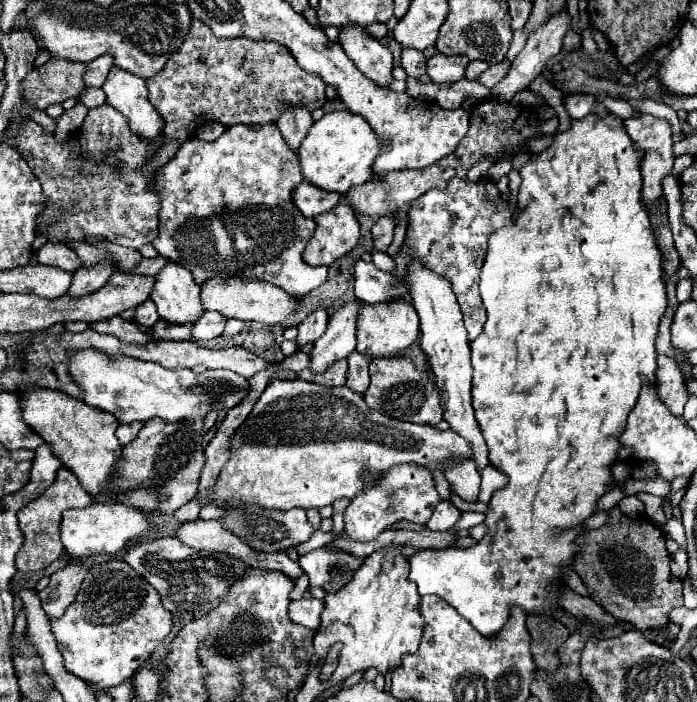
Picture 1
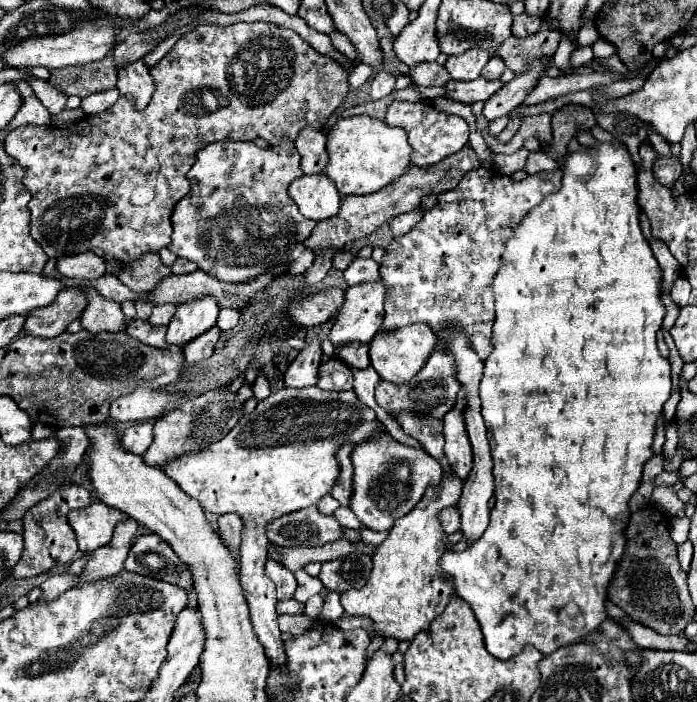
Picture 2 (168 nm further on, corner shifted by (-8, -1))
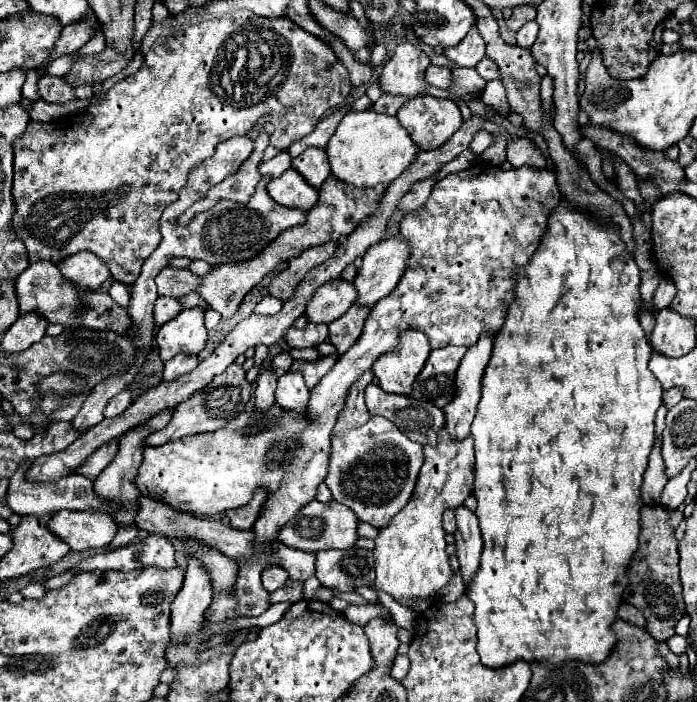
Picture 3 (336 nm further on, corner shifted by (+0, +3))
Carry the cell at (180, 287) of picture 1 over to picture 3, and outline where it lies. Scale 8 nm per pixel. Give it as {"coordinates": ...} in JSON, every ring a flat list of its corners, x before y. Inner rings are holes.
{"coordinates":[[184,309,156,333,160,359,166,363,174,355,198,357,206,345,206,327,202,309]]}

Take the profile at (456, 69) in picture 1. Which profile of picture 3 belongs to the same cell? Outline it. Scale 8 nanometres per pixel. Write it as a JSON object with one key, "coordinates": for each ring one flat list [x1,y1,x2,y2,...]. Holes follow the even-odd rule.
{"coordinates":[[472,27,472,33,468,33,456,47,444,49,444,55,460,67,476,67,476,63,484,59,484,41,478,29]]}

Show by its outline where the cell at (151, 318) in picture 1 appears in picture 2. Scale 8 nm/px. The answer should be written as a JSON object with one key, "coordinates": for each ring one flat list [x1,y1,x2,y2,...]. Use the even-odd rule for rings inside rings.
{"coordinates":[[156,305,148,321,152,325,168,325,168,321,172,319,172,313,174,313,174,305]]}

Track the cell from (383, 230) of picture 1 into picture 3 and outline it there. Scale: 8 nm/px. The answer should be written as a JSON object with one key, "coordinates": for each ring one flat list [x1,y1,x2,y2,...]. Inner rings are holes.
{"coordinates":[[430,175,428,179,422,179,422,181,414,183,414,185,412,185,412,189,410,189,402,199,400,199,398,209,402,209,402,211,410,213,410,211,414,211,414,209,422,207,422,205,426,203,426,199,428,199,428,195,430,195,430,191,432,191,434,183,436,183,436,175]]}

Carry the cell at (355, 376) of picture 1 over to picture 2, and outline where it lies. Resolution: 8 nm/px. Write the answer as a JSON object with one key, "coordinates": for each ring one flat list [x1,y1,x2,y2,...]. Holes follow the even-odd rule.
{"coordinates":[[348,343,346,347,340,347,338,357,346,361,354,369,368,369,370,367,370,357,368,357,368,345,360,343]]}

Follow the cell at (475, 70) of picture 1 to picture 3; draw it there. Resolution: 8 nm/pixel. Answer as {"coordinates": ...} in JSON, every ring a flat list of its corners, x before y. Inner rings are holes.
{"coordinates":[[484,57,484,59,476,65,476,71,478,71,478,75,480,75,482,79,486,79,486,81,500,79,500,71,498,71,496,63,494,63,492,59,488,59,488,57]]}

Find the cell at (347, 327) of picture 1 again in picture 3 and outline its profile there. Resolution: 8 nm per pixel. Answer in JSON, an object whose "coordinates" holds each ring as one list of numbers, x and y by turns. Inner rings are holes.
{"coordinates":[[400,235,372,245,364,255,362,269,354,279,358,289,356,305,372,307,378,299,386,297,404,275,408,259,410,247]]}

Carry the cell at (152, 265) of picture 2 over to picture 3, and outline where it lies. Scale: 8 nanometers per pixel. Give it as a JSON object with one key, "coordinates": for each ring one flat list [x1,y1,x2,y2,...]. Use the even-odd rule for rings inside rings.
{"coordinates":[[166,267,160,271,156,277,158,283,158,293,160,295,170,295,170,297,184,297,200,287,200,277,194,275,188,269,172,269]]}

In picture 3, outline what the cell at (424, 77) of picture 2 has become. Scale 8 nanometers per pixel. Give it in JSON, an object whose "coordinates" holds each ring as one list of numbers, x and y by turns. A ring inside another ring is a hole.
{"coordinates":[[430,65,426,71,426,81,438,89,450,89,452,87,452,71,448,67]]}

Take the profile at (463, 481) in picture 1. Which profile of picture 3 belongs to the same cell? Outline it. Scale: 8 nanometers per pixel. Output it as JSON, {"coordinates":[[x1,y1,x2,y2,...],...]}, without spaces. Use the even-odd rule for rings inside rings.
{"coordinates":[[484,331,484,335,480,335,480,339,464,353,464,359,456,371,456,395,444,407,446,429,454,439,464,439,470,433,480,401,480,381,492,353,492,337,496,337,496,331]]}

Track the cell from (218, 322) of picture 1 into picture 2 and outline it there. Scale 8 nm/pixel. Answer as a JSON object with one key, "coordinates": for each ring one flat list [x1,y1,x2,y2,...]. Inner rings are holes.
{"coordinates":[[214,325,214,327,208,329,204,335,198,335,196,339,192,339,192,343,186,343,186,345,184,345,186,361,188,361,190,365,206,361,206,359,212,355,214,345,216,345,216,341,220,339,220,335,222,335,222,329,220,329,218,325]]}

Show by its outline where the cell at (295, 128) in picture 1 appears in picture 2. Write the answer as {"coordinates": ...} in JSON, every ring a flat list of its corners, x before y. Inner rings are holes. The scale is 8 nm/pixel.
{"coordinates":[[302,127,296,139,296,149,302,157,304,173,320,173,328,163,326,153,326,133,314,127]]}

